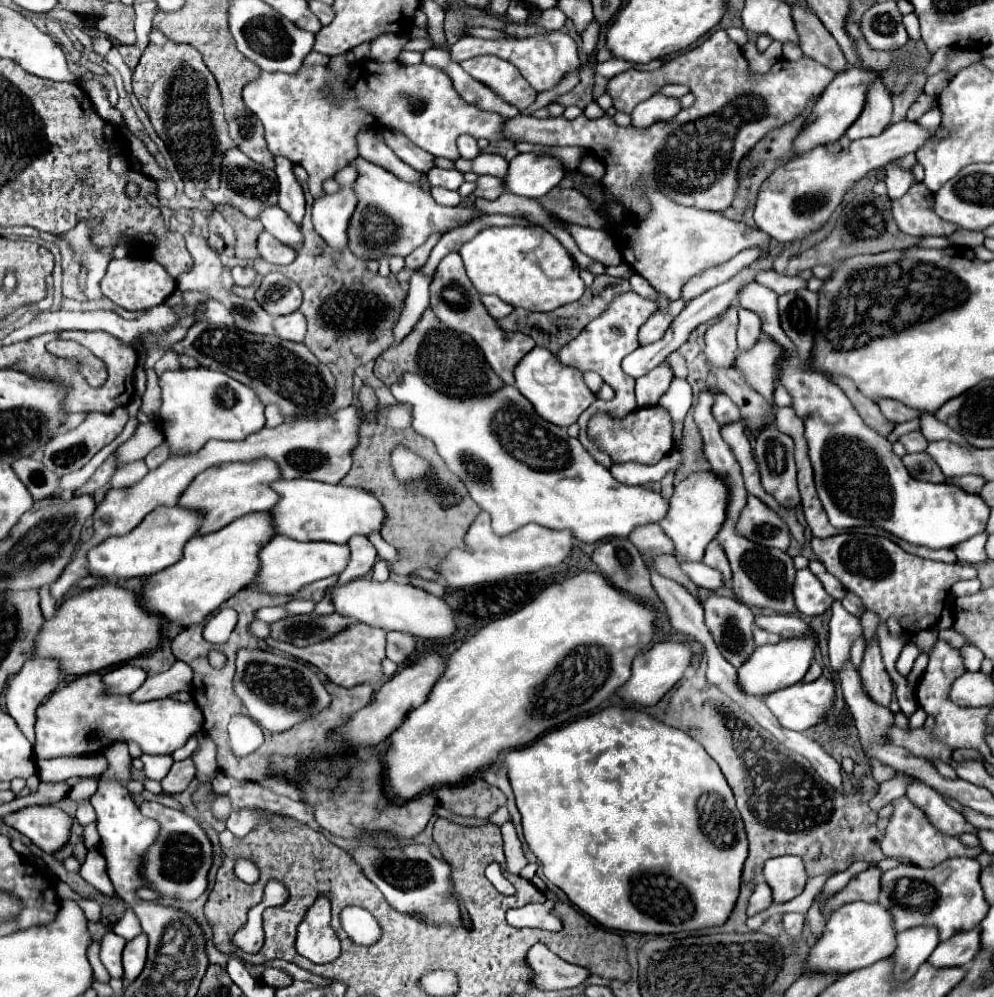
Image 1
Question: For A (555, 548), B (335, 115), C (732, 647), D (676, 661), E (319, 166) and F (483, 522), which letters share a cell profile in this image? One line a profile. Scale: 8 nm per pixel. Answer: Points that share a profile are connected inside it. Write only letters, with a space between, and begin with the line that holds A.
A F
B E
C
D

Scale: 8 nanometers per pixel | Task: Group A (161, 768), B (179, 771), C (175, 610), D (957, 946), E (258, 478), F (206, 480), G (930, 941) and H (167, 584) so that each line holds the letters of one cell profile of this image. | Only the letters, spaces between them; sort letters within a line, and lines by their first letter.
A
B
C H
D
E F
G

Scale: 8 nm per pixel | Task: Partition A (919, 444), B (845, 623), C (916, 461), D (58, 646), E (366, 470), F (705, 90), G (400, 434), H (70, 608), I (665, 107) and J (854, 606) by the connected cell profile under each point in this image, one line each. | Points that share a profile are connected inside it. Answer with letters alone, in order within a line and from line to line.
A
B
C
D H
E G
F
I
J

